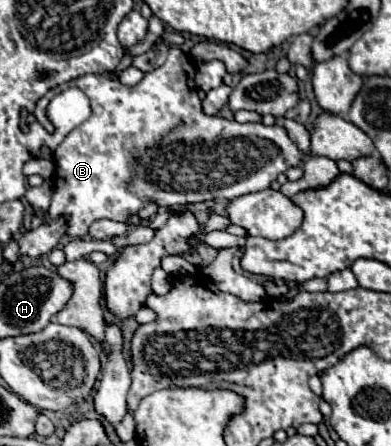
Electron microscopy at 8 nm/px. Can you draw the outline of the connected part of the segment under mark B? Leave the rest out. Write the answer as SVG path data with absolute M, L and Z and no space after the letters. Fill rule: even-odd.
M171 47L167 61L161 67L145 73L145 77L133 87L127 87L117 79L109 79L107 75L83 75L47 91L45 97L39 99L35 117L49 133L53 133L55 127L47 119L45 109L59 91L77 85L91 101L91 117L83 125L75 127L53 153L57 177L49 219L59 219L61 215L69 217L69 237L85 237L91 223L97 219L127 221L151 201L155 201L159 207L215 199L231 201L241 195L267 189L279 173L301 165L301 151L289 139L283 127L237 123L235 119L203 113L194 81L196 70L187 53ZM203 117L205 121L213 121L211 125L217 125L217 131L207 127L207 123L195 123ZM155 139L161 139L159 143L163 143L163 155L159 155L159 159L163 159L163 179L159 179L159 175L155 175L155 179L151 179L151 175L143 175L143 179L139 179L135 171L131 173L129 161L135 159L143 149L153 147Z

